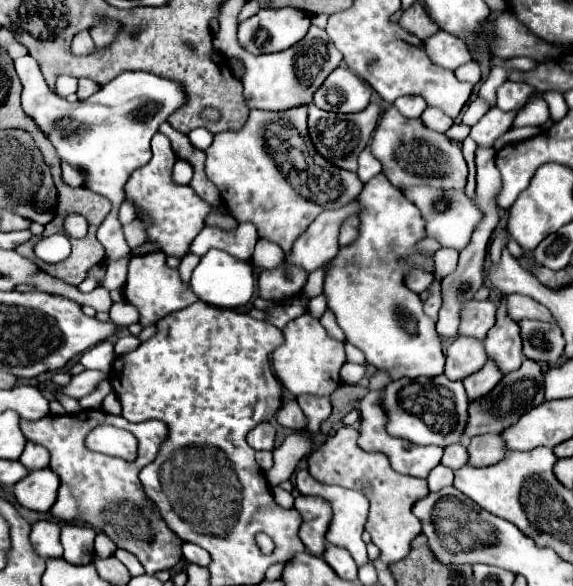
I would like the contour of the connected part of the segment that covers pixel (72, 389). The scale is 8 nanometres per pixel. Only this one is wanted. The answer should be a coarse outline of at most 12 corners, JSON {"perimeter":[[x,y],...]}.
{"perimeter":[[85,370],[73,376],[67,386],[57,388],[59,394],[83,398],[107,378],[97,370]]}

